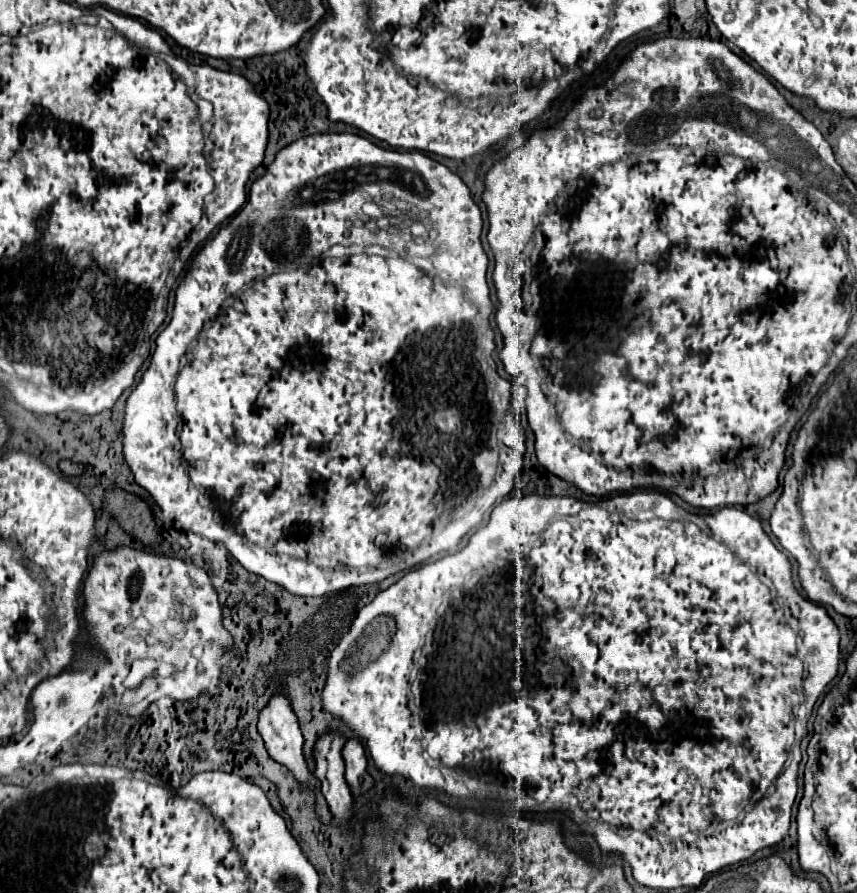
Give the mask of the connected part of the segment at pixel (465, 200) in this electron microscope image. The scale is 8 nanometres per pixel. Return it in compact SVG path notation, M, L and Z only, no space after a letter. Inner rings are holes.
M313 134L285 146L273 164L267 166L265 174L251 184L245 206L193 258L189 272L175 291L171 322L155 338L151 364L125 404L123 454L137 484L159 504L165 527L175 526L176 530L223 542L245 570L277 582L297 596L323 596L353 584L379 582L397 572L407 574L423 564L437 562L437 552L441 556L441 550L455 550L459 540L473 526L481 524L481 518L473 518L473 514L489 508L495 500L491 494L487 496L491 490L481 490L481 476L473 466L473 456L489 448L487 440L491 434L487 384L475 356L477 344L471 326L479 314L481 322L485 322L493 312L485 280L489 260L479 240L481 228L481 210L463 180L421 152L385 150L359 134ZM379 199L394 199L394 215L396 218L401 215L401 224L391 225L387 230L356 227L354 220L363 216L374 220L384 216L377 203ZM237 300L241 306L225 310L233 308Z

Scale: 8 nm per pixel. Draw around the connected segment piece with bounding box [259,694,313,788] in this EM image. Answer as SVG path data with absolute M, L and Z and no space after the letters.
M273 694L273 700L269 700L269 704L259 714L259 734L265 742L265 748L269 750L271 758L285 764L295 774L299 784L309 788L313 776L307 770L307 764L303 760L303 736L301 736L297 716L293 714L293 708L289 706L289 698L285 698L283 694Z

